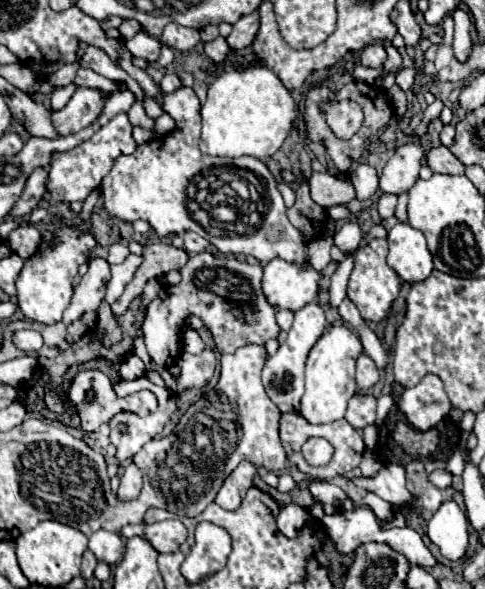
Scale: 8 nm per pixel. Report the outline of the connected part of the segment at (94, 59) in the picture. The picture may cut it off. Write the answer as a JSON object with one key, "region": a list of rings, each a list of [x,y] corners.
{"region":[[[90,46],[90,48],[84,52],[84,56],[82,56],[82,66],[84,66],[84,68],[92,68],[94,72],[98,72],[98,74],[110,78],[110,80],[126,82],[128,88],[130,88],[136,96],[140,96],[138,100],[140,100],[140,102],[144,100],[144,92],[140,92],[140,86],[138,86],[138,84],[136,84],[120,66],[112,64],[112,60],[110,60],[102,50]]]}

